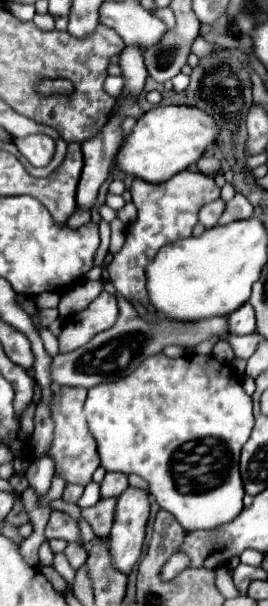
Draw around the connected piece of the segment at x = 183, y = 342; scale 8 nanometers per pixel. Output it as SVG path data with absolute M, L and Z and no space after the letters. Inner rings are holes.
M102 280L104 290L116 295L118 306L120 306L118 322L112 328L96 334L82 348L78 348L74 352L54 356L52 380L58 382L60 386L92 388L92 386L108 382L108 380L120 380L120 378L128 376L132 370L136 370L138 364L142 364L142 360L146 360L148 356L160 354L170 344L184 346L184 348L196 348L198 344L210 340L212 336L216 336L216 338L230 336L230 332L228 332L228 316L214 316L212 320L198 320L196 324L180 324L178 320L164 320L164 316L158 314L156 322L148 322L148 320L138 316L138 312L134 310L134 306L128 300L124 300L122 296L117 294L108 280Z

